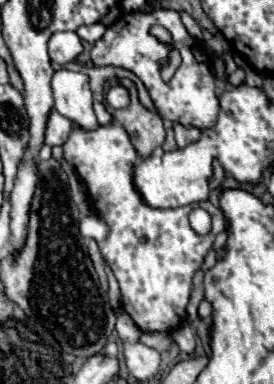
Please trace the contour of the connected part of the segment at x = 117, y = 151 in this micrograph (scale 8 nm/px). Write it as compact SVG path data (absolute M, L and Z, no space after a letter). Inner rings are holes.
M119 124L99 126L97 132L81 132L81 128L73 126L69 144L65 144L63 152L65 160L73 164L81 176L95 214L109 226L109 234L101 244L101 254L119 282L123 310L141 332L173 332L185 320L193 292L193 276L201 270L215 240L213 234L195 234L187 216L193 208L205 208L211 214L213 230L223 230L223 212L211 202L167 210L149 206L133 182L137 150ZM141 238L147 238L147 242L141 242Z

